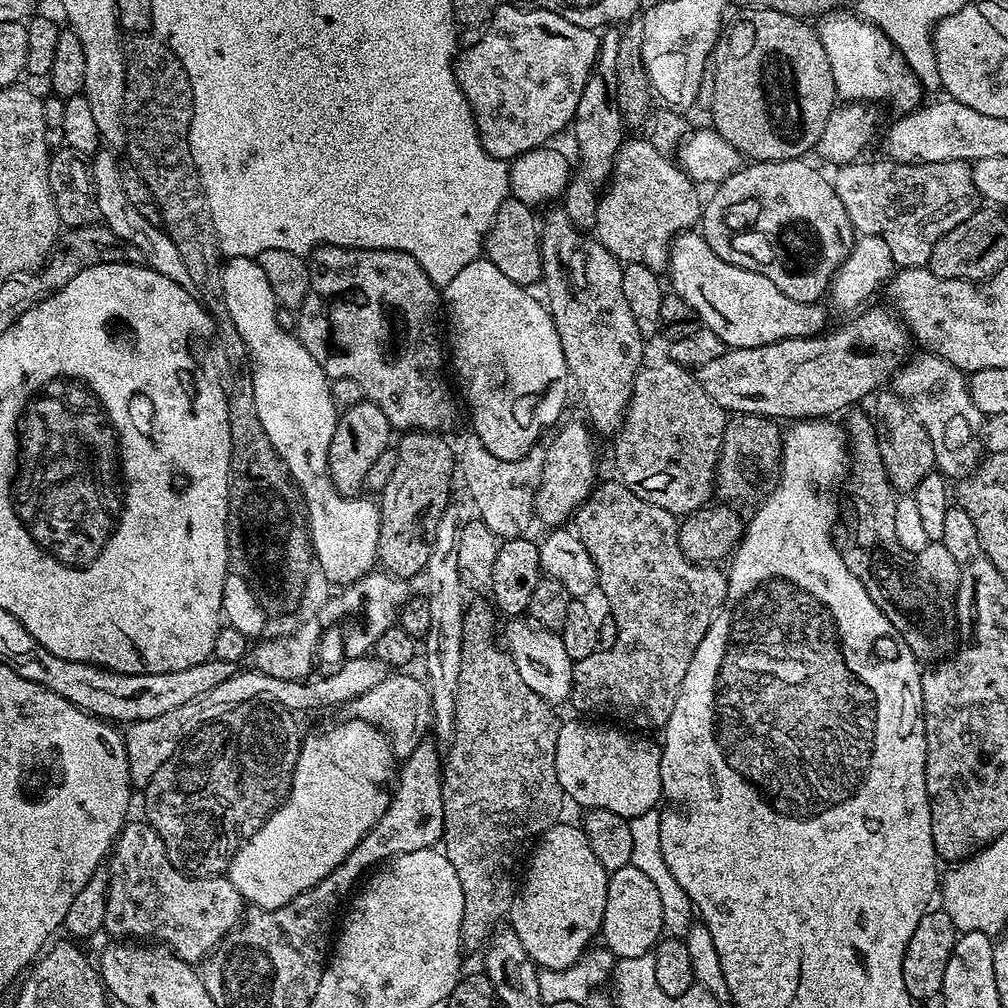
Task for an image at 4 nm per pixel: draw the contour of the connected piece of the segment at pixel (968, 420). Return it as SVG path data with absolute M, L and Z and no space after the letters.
M920 355L924 356L901 364L890 381L891 387L904 399L914 418L918 418L918 422L922 422L930 434L936 455L936 468L945 477L964 479L982 458L981 440L986 418L970 398L965 373L940 356Z

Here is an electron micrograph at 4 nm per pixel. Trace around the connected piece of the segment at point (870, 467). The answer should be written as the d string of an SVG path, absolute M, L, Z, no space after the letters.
M853 411L846 423L846 435L850 441L850 479L852 478L852 508L856 513L848 524L844 544L839 545L840 556L846 562L850 574L866 586L866 594L890 618L894 630L902 634L906 646L920 662L939 662L952 655L958 644L956 618L951 607L944 605L945 597L927 580L918 575L914 567L913 553L898 542L894 530L894 510L898 493L886 474L886 466L880 453L881 437L872 425L871 415Z

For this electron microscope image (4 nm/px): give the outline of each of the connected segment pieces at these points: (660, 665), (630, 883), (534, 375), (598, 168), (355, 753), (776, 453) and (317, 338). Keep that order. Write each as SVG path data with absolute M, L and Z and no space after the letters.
M619 482L604 484L601 488L600 485L593 487L592 493L588 495L588 499L576 509L574 531L586 546L590 558L594 558L598 592L599 595L602 594L608 599L607 611L614 618L614 622L618 626L618 638L614 642L614 646L598 650L590 658L582 658L575 661L572 669L570 704L573 704L580 711L577 713L580 714L596 711L605 712L608 716L616 715L618 719L625 720L625 722L620 722L623 722L625 725L633 724L633 726L628 726L636 730L644 730L640 728L663 729L664 724L670 718L670 713L674 710L674 702L678 702L678 690L682 686L682 678L686 678L686 670L690 666L690 658L694 658L694 650L698 650L702 638L706 638L706 630L710 630L714 618L719 614L721 608L724 607L724 599L728 597L728 578L725 569L723 567L720 569L720 566L712 562L695 564L694 561L688 560L686 554L680 548L680 526L676 515L662 510L662 506L654 506L654 502L646 502L642 498L638 498L638 494L634 494L634 490L630 490L626 485Z
M631 863L611 873L606 890L606 910L604 911L604 926L602 929L603 947L611 951L616 958L636 959L639 956L651 953L661 939L663 932L662 898L658 898L658 886L654 886L654 882Z
M486 258L475 260L470 262L469 265L464 266L444 289L446 326L447 329L448 326L450 328L450 342L448 341L450 360L451 363L453 360L454 368L462 382L466 402L472 416L473 433L495 457L502 458L504 461L514 461L527 454L533 445L539 443L539 440L542 438L540 437L542 432L549 427L550 430L561 419L559 416L568 394L566 388L570 386L568 367L565 364L565 354L562 353L561 339L558 338L557 328L554 326L552 316L549 314L547 307L541 301L539 303L529 292L531 291L527 287L511 282L510 278L506 277L506 274L498 266L494 266Z
M608 30L600 36L600 52L596 55L596 65L592 67L590 78L586 78L586 86L582 90L582 98L578 98L578 110L576 118L570 125L570 132L576 135L576 152L580 155L580 164L583 175L592 182L593 185L600 186L611 177L612 167L616 161L616 155L620 153L620 147L624 145L626 139L626 125L624 116L618 110L618 42L620 32Z
M347 718L341 724L328 724L325 728L320 728L317 732L312 732L303 737L300 741L300 753L298 754L298 762L296 769L292 775L292 786L288 789L280 807L275 808L268 816L268 821L264 823L260 829L256 831L250 839L241 844L232 856L232 860L228 864L226 873L228 881L234 886L234 890L238 890L238 894L253 909L269 912L270 910L278 910L282 906L286 906L294 898L298 898L298 894L302 894L306 890L313 888L318 882L322 882L322 878L326 878L338 867L338 865L346 859L354 850L354 846L358 846L358 842L362 842L362 838L378 820L382 818L382 814L386 814L386 810L392 801L394 785L398 779L398 757L392 750L392 743L388 741L387 735L375 728L373 724L367 724L364 720L355 718Z
M736 414L729 419L723 432L719 462L716 464L714 490L721 501L736 502L732 500L744 497L758 477L779 473L783 456L783 433L781 425L771 417Z
M365 248L347 249L348 272L316 272L310 276L310 287L304 297L304 305L298 309L300 316L296 320L294 334L310 352L310 358L322 366L322 370L332 380L350 378L358 382L364 392L364 399L371 400L386 414L386 418L396 430L415 430L417 432L447 433L447 428L456 420L456 400L448 389L448 380L444 377L444 360L446 364L446 348L440 345L440 326L442 330L442 292L435 284L430 282L426 270L418 266L418 262L410 254L395 252L394 250L366 250Z

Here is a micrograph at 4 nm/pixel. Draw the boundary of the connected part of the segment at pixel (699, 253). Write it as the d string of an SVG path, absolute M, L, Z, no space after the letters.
M699 231L681 232L672 241L668 258L667 271L672 272L671 291L681 296L694 310L697 321L703 327L709 328L722 340L728 348L761 348L767 344L776 344L779 340L789 340L799 336L818 336L825 331L824 323L828 320L828 312L823 303L803 304L778 290L770 278L733 264L727 264L704 241Z

